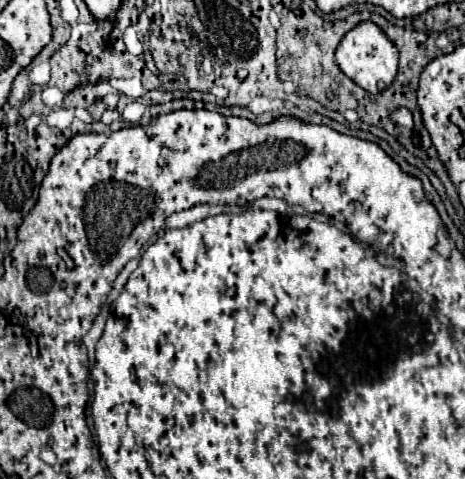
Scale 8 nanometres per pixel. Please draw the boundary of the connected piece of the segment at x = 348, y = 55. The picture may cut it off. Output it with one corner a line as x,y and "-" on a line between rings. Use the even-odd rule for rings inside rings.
360,22
354,30
350,30
336,50
336,60
340,70
366,92
370,92
368,88
372,84
376,86
376,92
378,86
380,90
386,90
398,72
398,48
392,46
392,42
384,36
384,32
374,22

